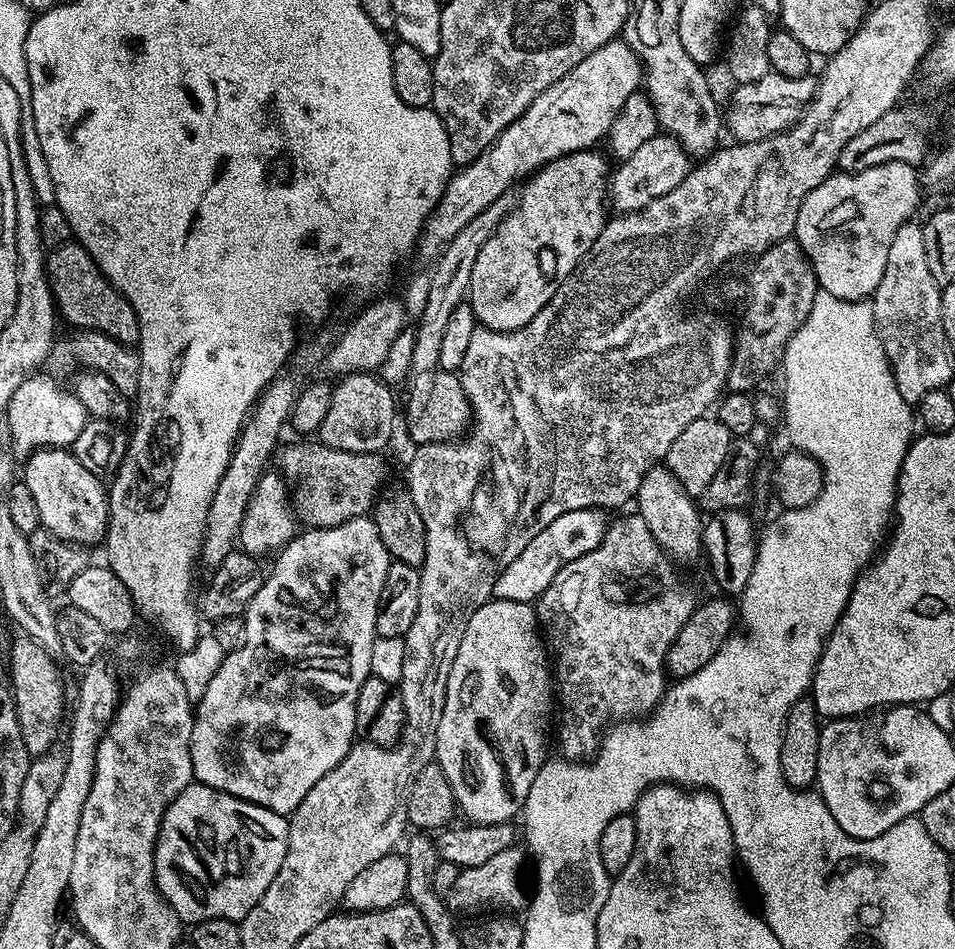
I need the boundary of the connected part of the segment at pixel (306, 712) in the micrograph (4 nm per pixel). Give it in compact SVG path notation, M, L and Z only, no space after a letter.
M354 519L342 522L334 528L309 527L293 536L288 545L279 549L276 558L276 565L273 566L272 572L270 568L258 594L254 594L254 598L244 609L244 641L233 652L225 655L224 661L210 678L205 693L194 704L192 737L190 738L192 775L204 784L193 782L187 784L179 792L174 802L170 802L170 806L164 811L160 829L156 834L156 849L154 850L156 889L164 895L165 902L176 911L181 922L188 926L198 925L210 918L226 918L240 922L246 914L250 914L250 910L260 901L262 894L266 894L270 882L274 882L274 874L282 870L282 858L286 858L288 820L280 817L276 812L292 813L300 805L302 798L310 794L314 782L330 774L330 770L334 770L334 766L338 766L338 762L346 758L346 754L352 749L354 737L357 735L356 703L360 687L364 685L372 671L370 650L374 650L374 642L378 639L376 615L380 609L380 595L384 592L390 563L386 546L382 546L382 538L378 538L375 519Z

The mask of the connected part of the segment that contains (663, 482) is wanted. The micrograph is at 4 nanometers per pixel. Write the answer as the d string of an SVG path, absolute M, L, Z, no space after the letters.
M653 466L642 478L640 488L636 491L634 504L637 504L638 514L650 526L650 534L660 544L661 550L673 561L681 565L688 564L691 560L701 559L702 556L702 512L697 501L691 496L687 496L681 488L678 478L667 466Z

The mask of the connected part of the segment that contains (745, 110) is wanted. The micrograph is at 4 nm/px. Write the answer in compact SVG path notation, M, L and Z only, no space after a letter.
M768 71L758 82L736 84L732 101L726 104L726 128L732 131L732 140L741 144L753 144L767 136L777 136L792 127L816 97L818 80L809 74L802 78L782 78L782 74Z

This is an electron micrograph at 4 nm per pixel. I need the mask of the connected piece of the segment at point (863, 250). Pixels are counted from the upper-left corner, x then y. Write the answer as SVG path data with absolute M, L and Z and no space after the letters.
M890 162L861 172L837 171L817 188L810 190L798 210L794 238L812 264L817 285L823 291L834 294L834 298L867 301L875 293L878 282L882 282L886 254L890 254L890 242L894 242L894 234L915 217L912 215L920 204L920 188L922 180L913 165Z

